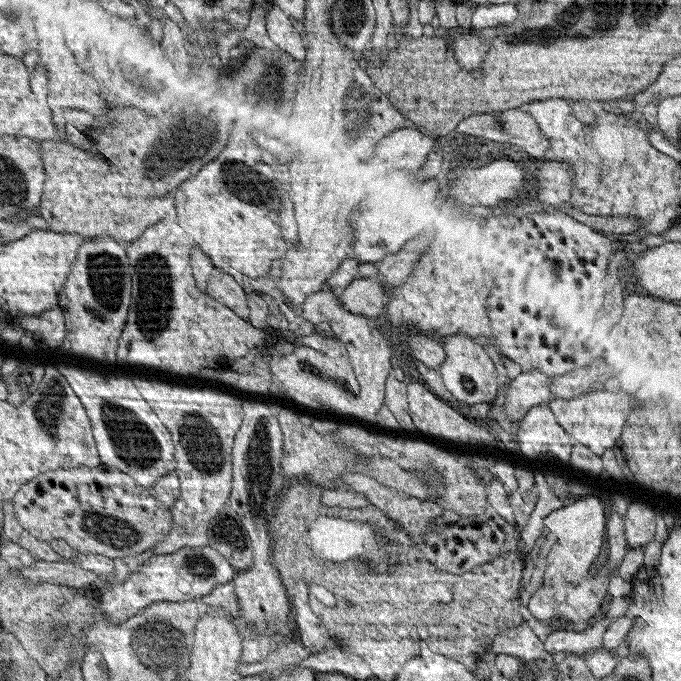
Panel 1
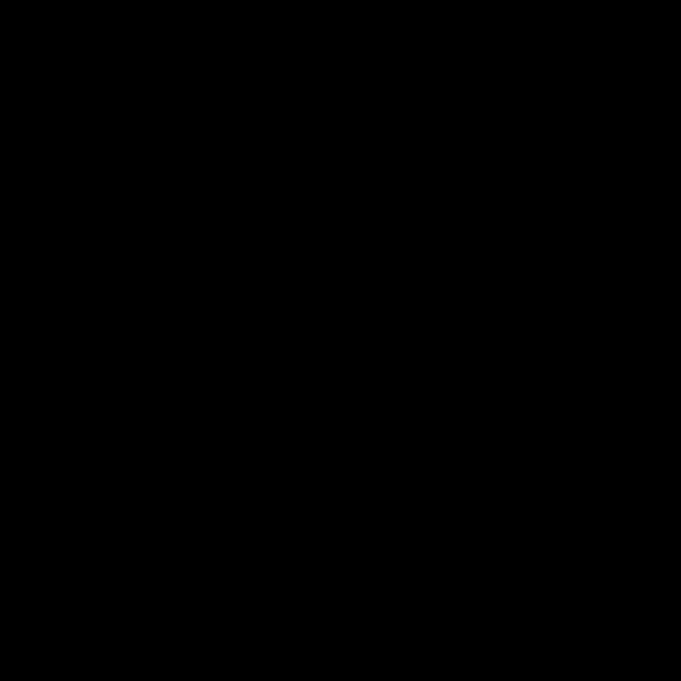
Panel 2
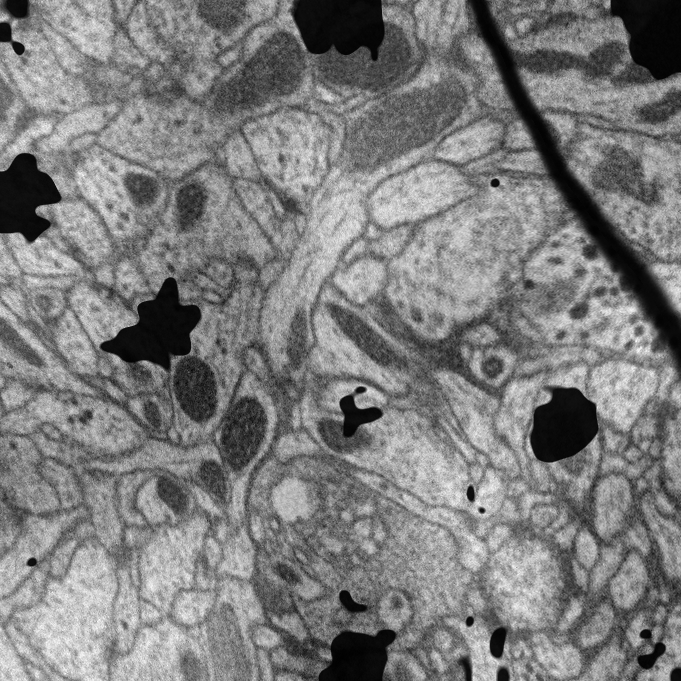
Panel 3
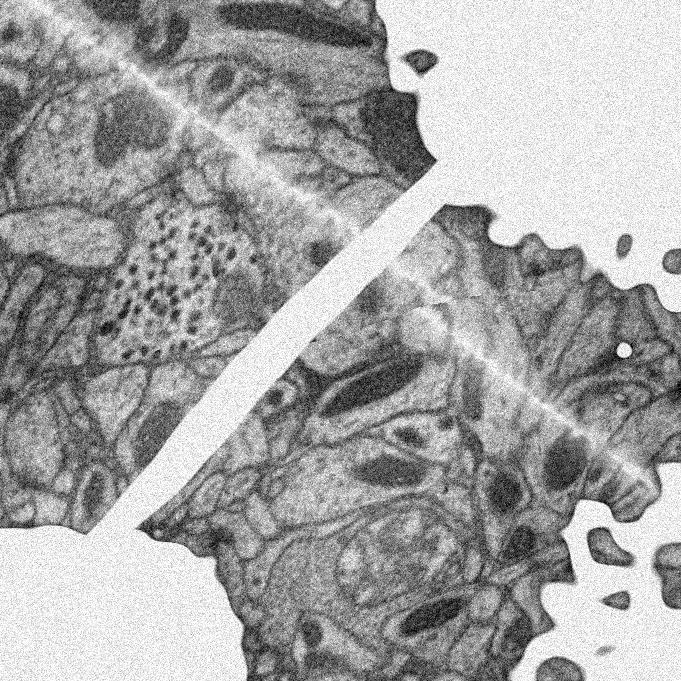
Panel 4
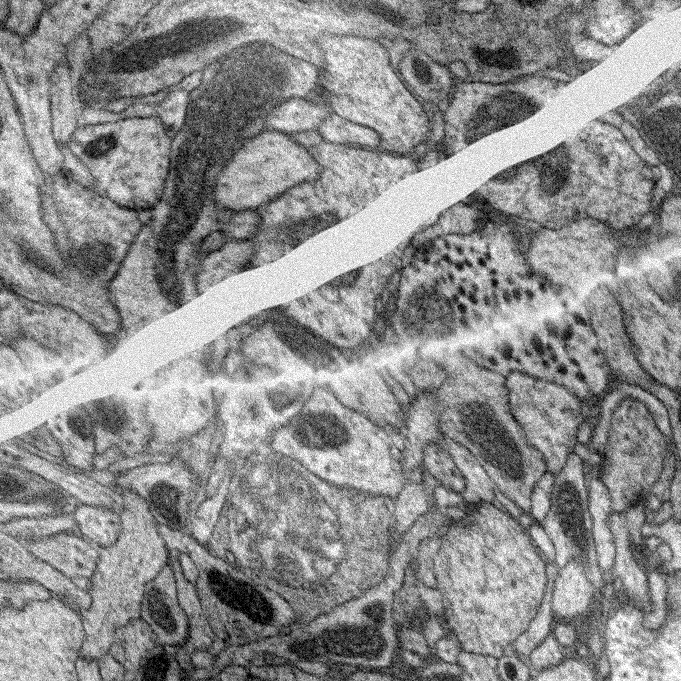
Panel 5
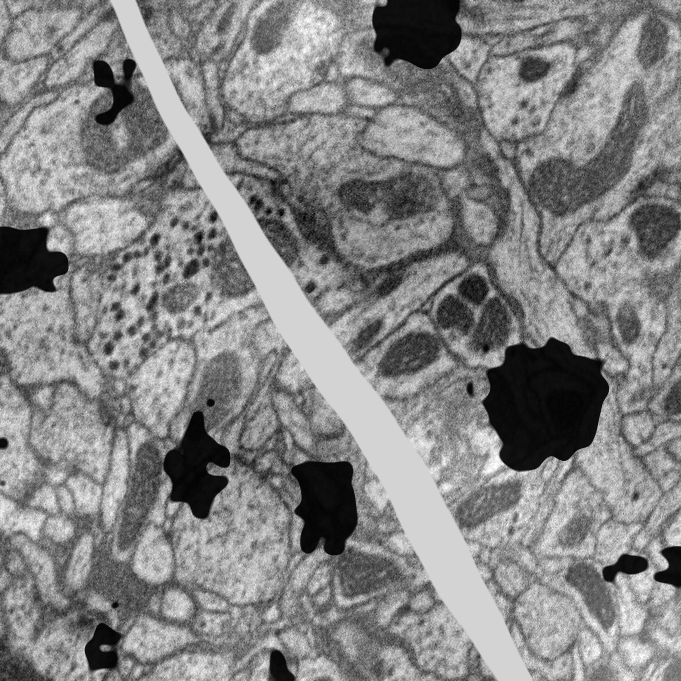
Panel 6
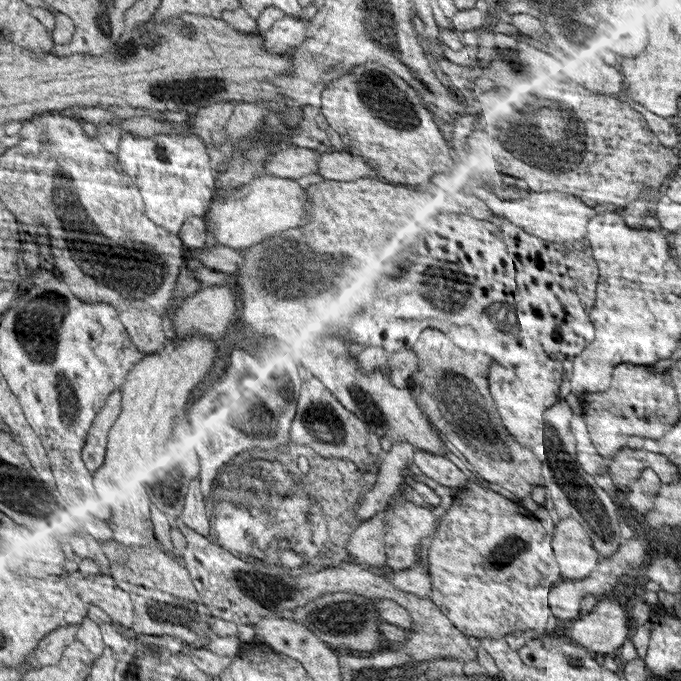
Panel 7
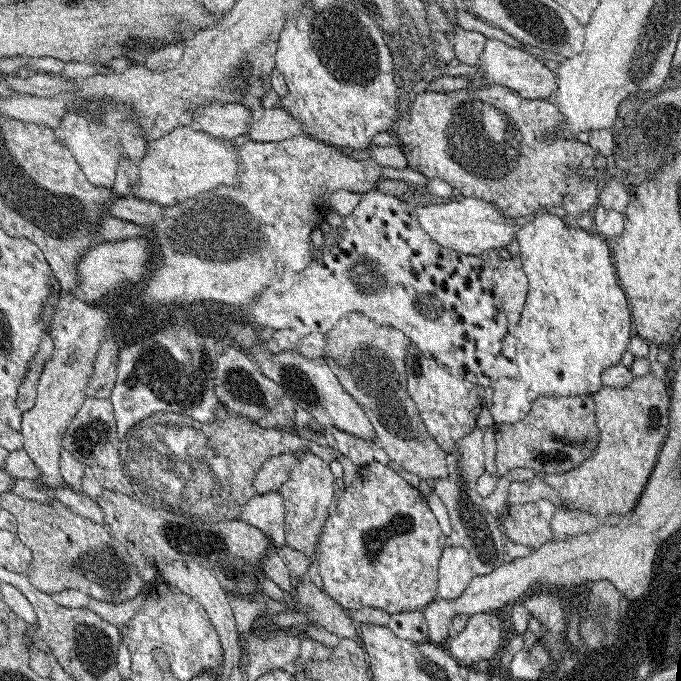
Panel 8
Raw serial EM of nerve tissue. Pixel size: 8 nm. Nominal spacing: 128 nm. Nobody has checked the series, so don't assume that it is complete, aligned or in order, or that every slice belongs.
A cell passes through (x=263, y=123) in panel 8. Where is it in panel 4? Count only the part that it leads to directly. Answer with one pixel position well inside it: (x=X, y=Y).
(x=308, y=163)

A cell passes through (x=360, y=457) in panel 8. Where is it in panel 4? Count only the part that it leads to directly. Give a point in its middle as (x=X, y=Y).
(x=238, y=485)

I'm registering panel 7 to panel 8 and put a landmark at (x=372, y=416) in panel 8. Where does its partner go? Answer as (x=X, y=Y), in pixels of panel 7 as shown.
(x=445, y=434)

